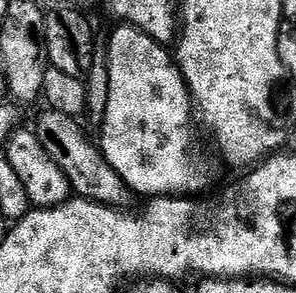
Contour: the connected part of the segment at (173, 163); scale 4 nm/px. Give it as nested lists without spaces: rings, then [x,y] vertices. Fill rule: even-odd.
[[[118,25],[108,35],[108,105],[106,116],[100,126],[102,156],[116,169],[116,173],[124,180],[135,196],[145,197],[190,197],[206,183],[206,175],[202,172],[202,163],[194,152],[194,131],[190,128],[192,119],[192,100],[190,91],[178,64],[166,52],[163,44],[157,43],[150,35],[146,35],[139,27]]]

